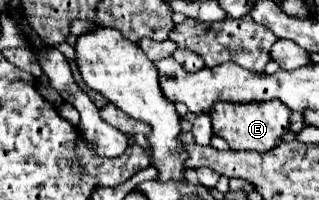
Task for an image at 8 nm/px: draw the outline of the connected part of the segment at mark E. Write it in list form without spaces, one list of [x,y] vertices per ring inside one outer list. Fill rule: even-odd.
[[[278,100],[260,102],[260,104],[226,104],[216,102],[210,108],[214,134],[224,138],[232,150],[254,150],[254,152],[270,152],[280,144],[280,138],[290,128],[292,110]]]

